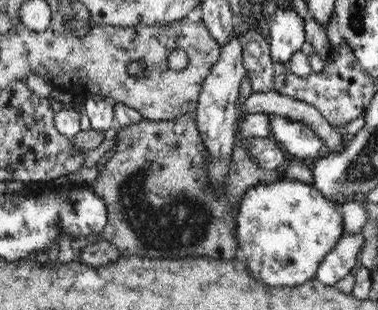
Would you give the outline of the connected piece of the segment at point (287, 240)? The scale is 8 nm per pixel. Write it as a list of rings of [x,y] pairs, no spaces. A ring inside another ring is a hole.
[[[280,178],[273,184],[257,184],[253,186],[251,190],[243,195],[241,202],[236,212],[236,241],[238,242],[238,257],[246,261],[247,268],[253,276],[257,277],[259,281],[269,285],[285,285],[285,287],[300,285],[307,282],[309,279],[313,279],[318,271],[318,266],[322,263],[326,254],[329,254],[338,240],[342,238],[343,231],[345,231],[345,217],[341,212],[341,204],[335,200],[331,200],[330,197],[325,197],[318,189],[315,189],[313,185],[309,185],[299,181],[290,181],[286,178]]]

